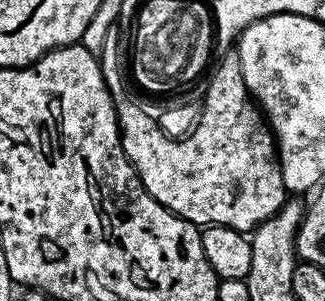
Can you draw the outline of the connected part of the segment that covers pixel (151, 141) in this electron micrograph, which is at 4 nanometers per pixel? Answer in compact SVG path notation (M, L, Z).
M113 35L104 38L100 63L104 82L118 109L118 133L122 135L122 149L132 162L144 190L163 204L169 212L190 220L199 226L219 224L235 228L238 232L253 233L259 224L271 220L288 199L284 186L282 167L278 165L278 150L274 133L257 103L252 99L248 86L244 86L244 70L240 70L237 51L230 53L218 64L210 85L206 88L206 100L202 104L202 117L188 136L175 138L164 134L153 115L149 116L134 100L126 100L126 84L122 81L122 64L118 61L118 48Z

